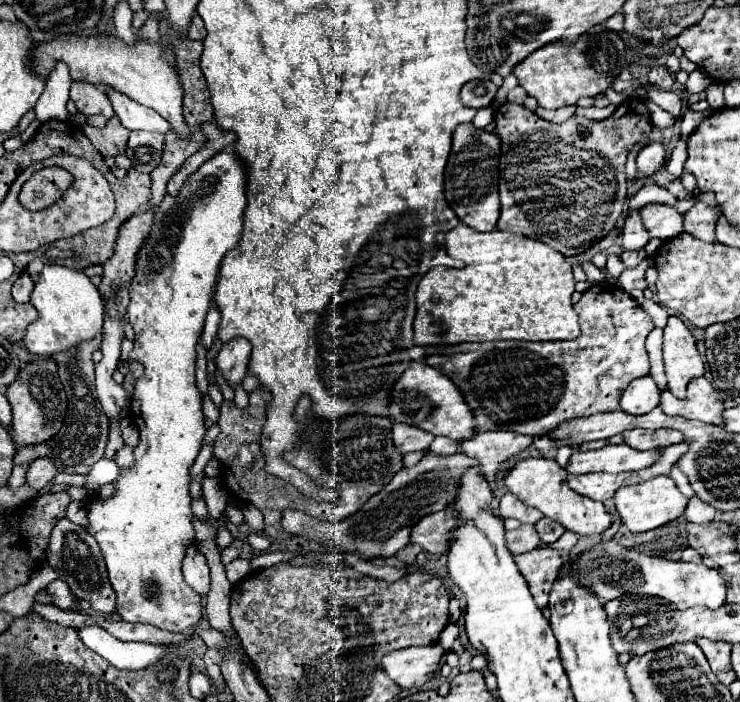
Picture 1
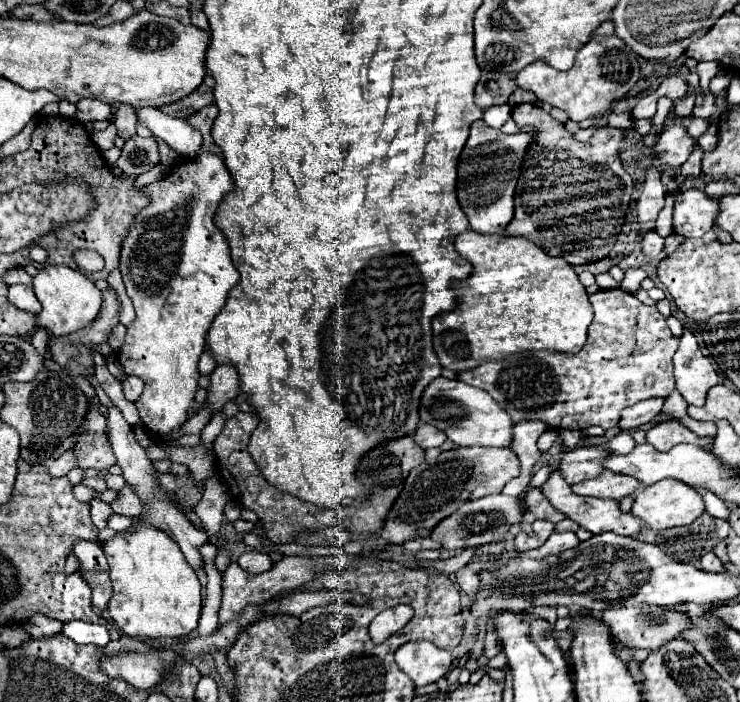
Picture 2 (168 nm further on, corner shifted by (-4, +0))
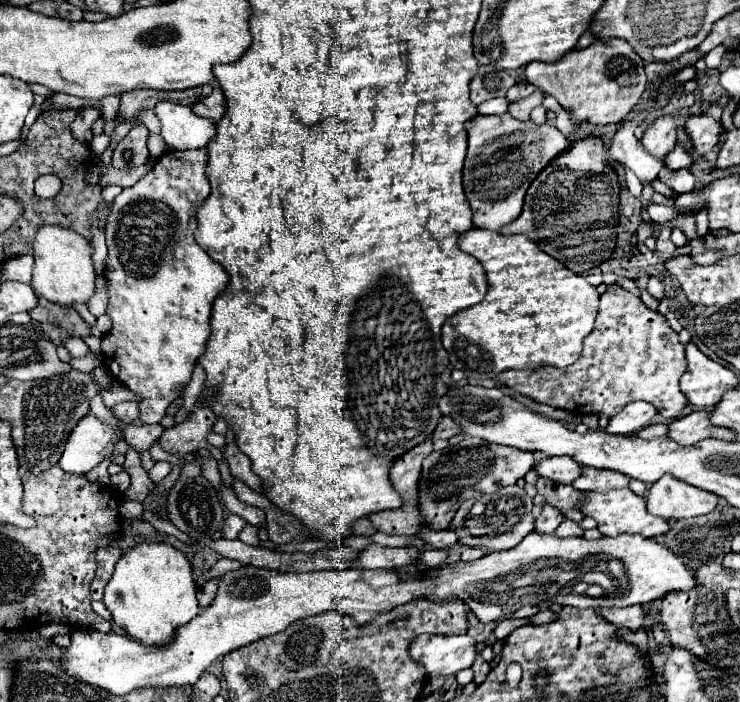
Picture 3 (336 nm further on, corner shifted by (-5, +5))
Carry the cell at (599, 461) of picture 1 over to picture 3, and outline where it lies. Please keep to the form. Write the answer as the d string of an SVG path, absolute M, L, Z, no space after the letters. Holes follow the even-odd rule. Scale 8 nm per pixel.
M551 456L535 466L539 476L551 478L561 484L573 484L573 480L579 478L581 468L583 466L579 466L579 462L575 462L571 456Z

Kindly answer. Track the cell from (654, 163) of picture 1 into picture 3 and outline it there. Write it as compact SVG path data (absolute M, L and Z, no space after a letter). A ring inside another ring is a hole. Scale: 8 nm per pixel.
M691 116L685 122L685 132L693 144L693 152L697 152L699 156L705 156L707 152L711 152L715 148L715 144L719 142L719 132L721 132L721 122L713 120L709 116Z

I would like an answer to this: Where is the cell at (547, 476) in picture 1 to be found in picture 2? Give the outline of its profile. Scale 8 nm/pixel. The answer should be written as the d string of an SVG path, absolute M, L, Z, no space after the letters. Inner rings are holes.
M556 471L548 477L548 481L542 485L542 491L546 491L546 497L550 499L550 503L560 511L564 513L568 519L574 519L580 527L584 527L586 531L594 533L594 535L600 535L600 533L606 533L606 531L612 531L616 535L630 535L630 537L636 537L642 529L640 525L640 519L634 517L632 513L622 513L620 511L620 501L614 501L614 499L596 499L596 497L580 497L576 495L570 485L562 479L562 475L558 475Z

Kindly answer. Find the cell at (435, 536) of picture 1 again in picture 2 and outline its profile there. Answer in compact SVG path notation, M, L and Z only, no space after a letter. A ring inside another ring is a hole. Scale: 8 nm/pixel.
M488 495L476 501L464 503L458 511L454 511L450 517L446 517L438 527L432 531L432 539L440 541L444 549L464 549L464 547L480 547L488 543L498 543L504 541L510 527L520 523L524 515L524 509L518 501L518 497L508 497L508 495Z

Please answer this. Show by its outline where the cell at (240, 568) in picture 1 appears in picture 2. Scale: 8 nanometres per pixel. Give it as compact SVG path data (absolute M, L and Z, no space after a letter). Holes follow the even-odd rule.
M254 549L254 551L246 551L246 553L242 553L240 557L238 557L238 561L236 561L244 571L248 571L248 573L264 573L264 571L270 571L272 569L272 561L270 561L270 555L268 553L264 553L264 551L258 551L258 549Z

